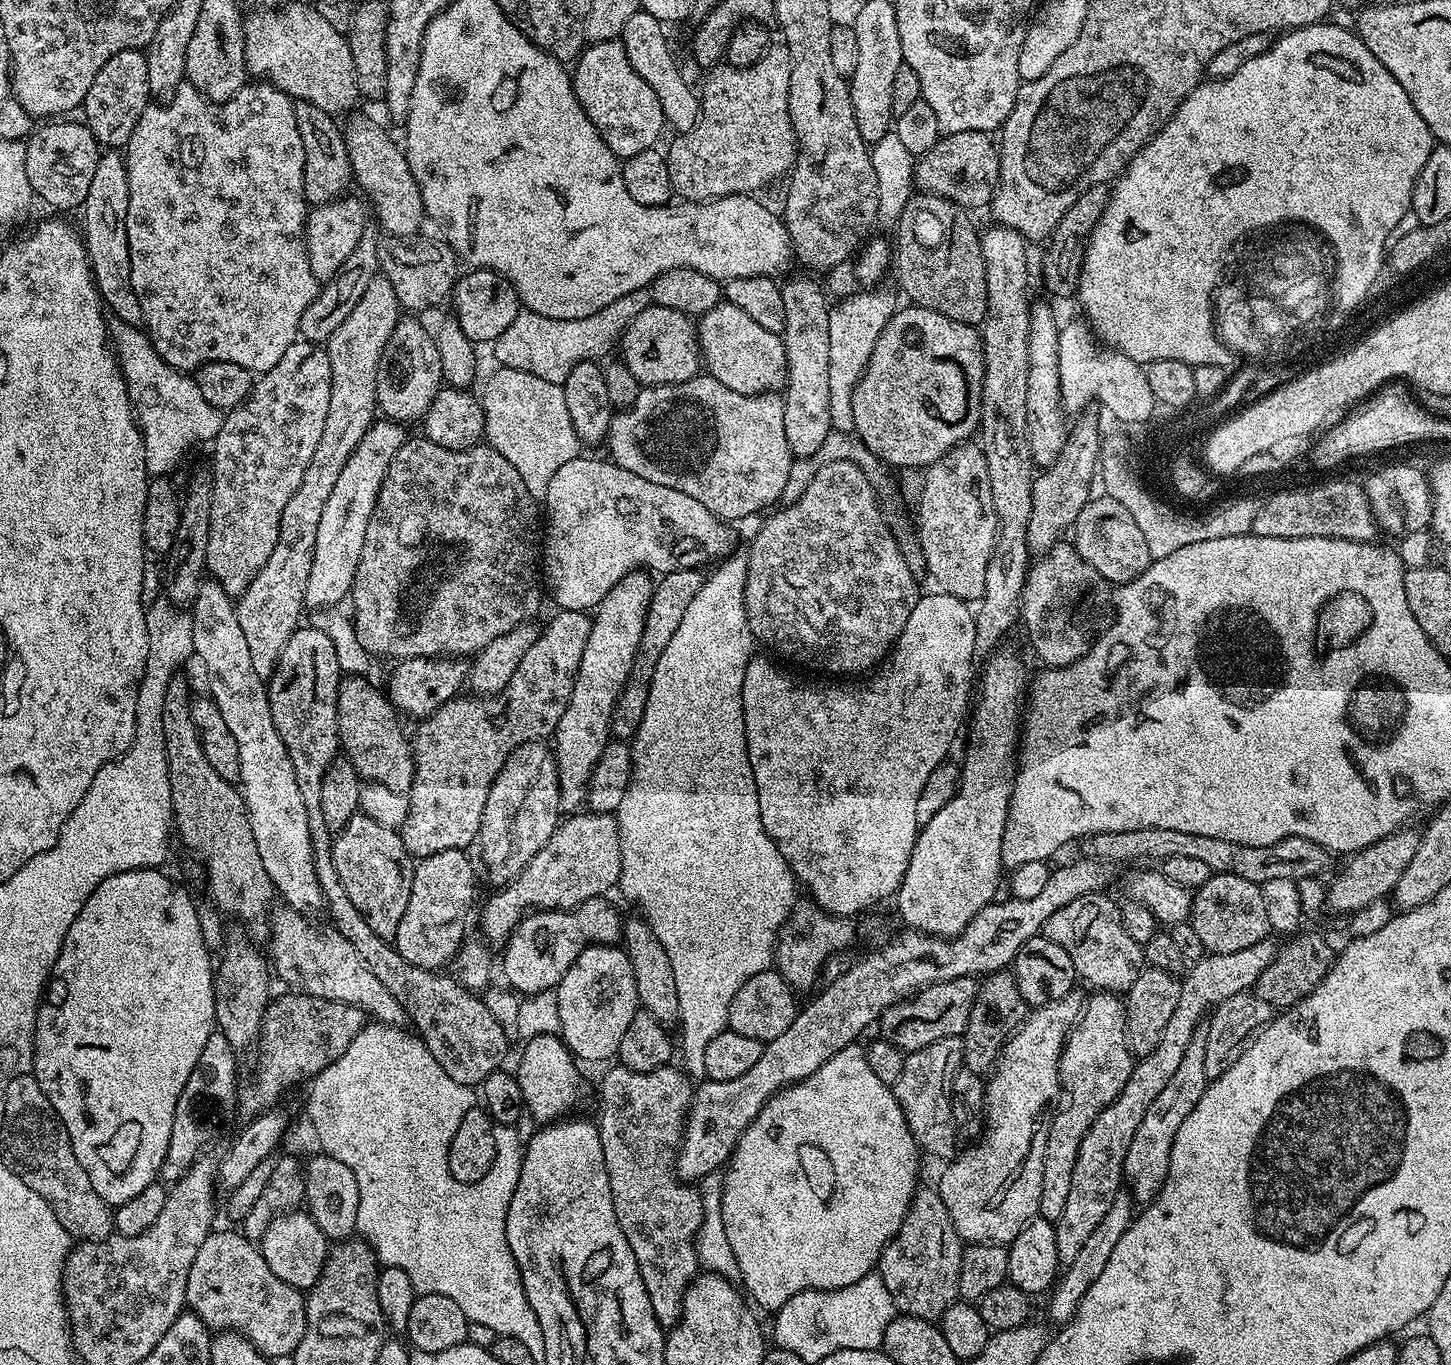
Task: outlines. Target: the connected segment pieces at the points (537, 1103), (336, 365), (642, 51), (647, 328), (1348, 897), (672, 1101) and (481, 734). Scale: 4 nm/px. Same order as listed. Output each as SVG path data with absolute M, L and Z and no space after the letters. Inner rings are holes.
M546 1035L530 1037L524 1044L524 1053L520 1056L520 1065L514 1068L514 1075L518 1086L522 1086L522 1098L529 1117L540 1120L536 1122L556 1122L567 1117L568 1112L580 1100L580 1068L577 1057L572 1055L572 1051L564 1045L563 1039L559 1035Z
M377 274L370 278L370 286L366 286L358 306L350 310L342 326L338 326L326 341L330 362L330 411L326 413L322 439L314 449L310 466L306 466L306 474L302 474L298 490L294 490L294 498L290 498L290 502L286 502L286 510L282 510L274 554L266 558L266 566L258 570L254 582L250 582L236 604L238 622L246 637L246 647L250 649L254 671L259 676L267 678L274 674L278 658L282 658L282 650L286 650L286 642L290 642L296 629L301 627L300 615L306 612L306 582L310 578L310 562L314 562L314 541L322 509L326 507L350 454L354 454L358 442L362 442L362 434L366 434L368 427L377 419L378 362L400 319L402 309L398 294L394 294L394 286L390 286L390 278Z
M646 11L635 12L622 26L622 34L618 37L620 45L626 50L626 58L630 66L634 66L634 74L646 81L646 86L658 94L658 102L662 102L665 121L669 125L684 124L691 126L700 116L700 100L692 93L686 77L680 73L676 65L676 56L668 45L668 36L664 33L665 21L654 18L654 14Z
M651 304L634 322L624 329L623 336L618 341L619 359L629 368L640 386L659 386L661 384L677 384L701 375L702 357L700 345L696 343L696 324L693 317L682 314L678 310L670 310L670 306Z
M1412 826L1398 829L1394 834L1381 836L1378 842L1366 846L1360 852L1351 853L1344 864L1344 872L1340 872L1327 885L1326 904L1330 909L1343 914L1351 914L1362 910L1362 906L1370 906L1370 902L1391 897L1392 892L1398 886L1398 878L1406 866L1414 859L1414 853L1418 851L1418 842L1421 833L1415 832Z
M676 1066L649 1072L615 1067L600 1080L598 1127L602 1138L602 1158L606 1158L606 1170L610 1174L610 1190L614 1198L614 1214L618 1214L618 1226L622 1226L626 1242L630 1242L630 1250L634 1250L634 1262L638 1262L642 1286L646 1286L646 1294L650 1294L650 1306L654 1306L654 1314L661 1328L668 1330L679 1321L684 1292L702 1268L696 1238L704 1225L704 1199L695 1187L681 1182L675 1170L676 1154L684 1139L688 1110L692 1107L694 1084Z
M560 610L555 614L557 616L548 625L543 625L538 642L534 642L534 646L530 646L530 650L526 650L526 658L522 658L522 662L518 662L518 670L514 670L514 678L510 678L508 685L498 695L477 696L475 694L461 694L455 700L446 701L437 712L423 717L417 723L420 725L416 728L416 737L413 735L410 740L412 757L414 758L414 782L412 783L412 789L406 793L408 798L406 822L398 829L406 850L413 858L423 858L430 854L438 854L442 850L471 849L471 844L473 847L480 835L482 810L486 810L486 798L490 795L490 786L495 782L497 774L502 770L508 755L520 744L525 744L531 740L544 740L555 733L558 722L570 702L570 690L574 690L574 678L578 674L578 662L582 662L582 650L586 650L586 642L590 638L590 626L592 625L592 616L587 611L567 612Z

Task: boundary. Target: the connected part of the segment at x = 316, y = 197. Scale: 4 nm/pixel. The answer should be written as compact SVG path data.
M305 100L296 104L298 134L302 134L302 150L306 154L304 163L304 198L309 205L329 204L341 199L353 187L350 154L346 154L346 142L337 117Z

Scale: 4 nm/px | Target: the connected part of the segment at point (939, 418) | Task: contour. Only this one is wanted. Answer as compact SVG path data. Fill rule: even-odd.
M919 306L901 307L882 330L868 365L853 391L853 428L857 440L874 454L881 465L897 470L929 468L942 454L971 441L980 426L984 386L984 342L975 327L954 322Z

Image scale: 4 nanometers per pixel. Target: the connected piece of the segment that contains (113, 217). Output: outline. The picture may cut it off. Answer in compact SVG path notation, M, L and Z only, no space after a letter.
M116 150L105 151L98 166L94 166L90 194L86 194L82 209L82 239L84 248L88 251L92 278L96 282L101 300L104 301L105 309L111 315L122 318L122 322L140 326L144 323L142 306L138 303L138 294L130 282L130 242L126 238L126 210L129 206L130 186L124 156Z

